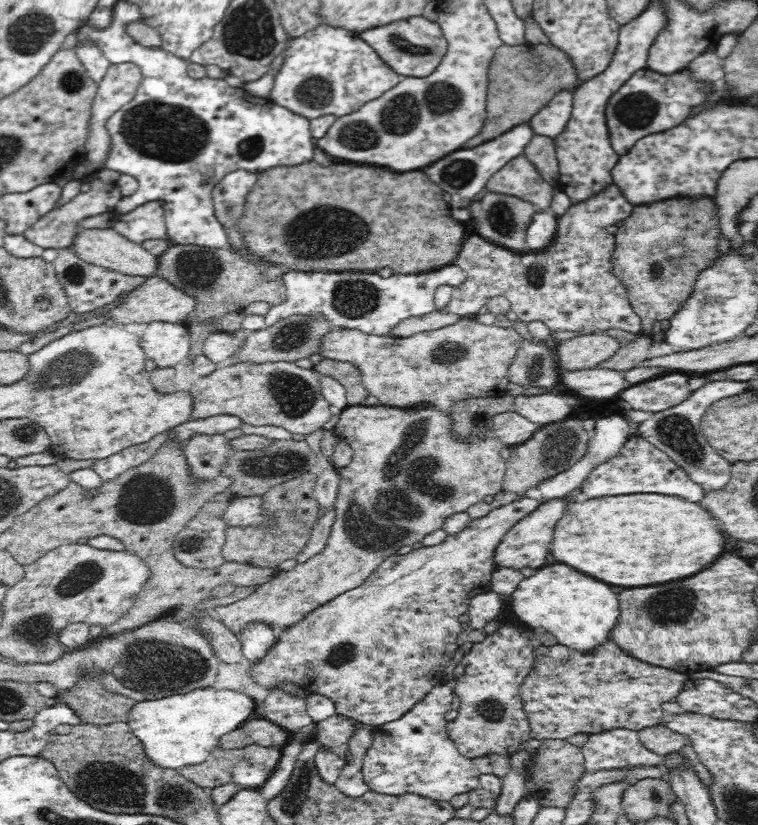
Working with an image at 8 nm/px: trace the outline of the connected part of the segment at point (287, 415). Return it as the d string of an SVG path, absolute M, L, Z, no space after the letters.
M286 361L234 363L200 377L189 393L193 398L192 419L229 414L252 426L281 426L304 436L323 428L335 412L322 394L320 374Z

